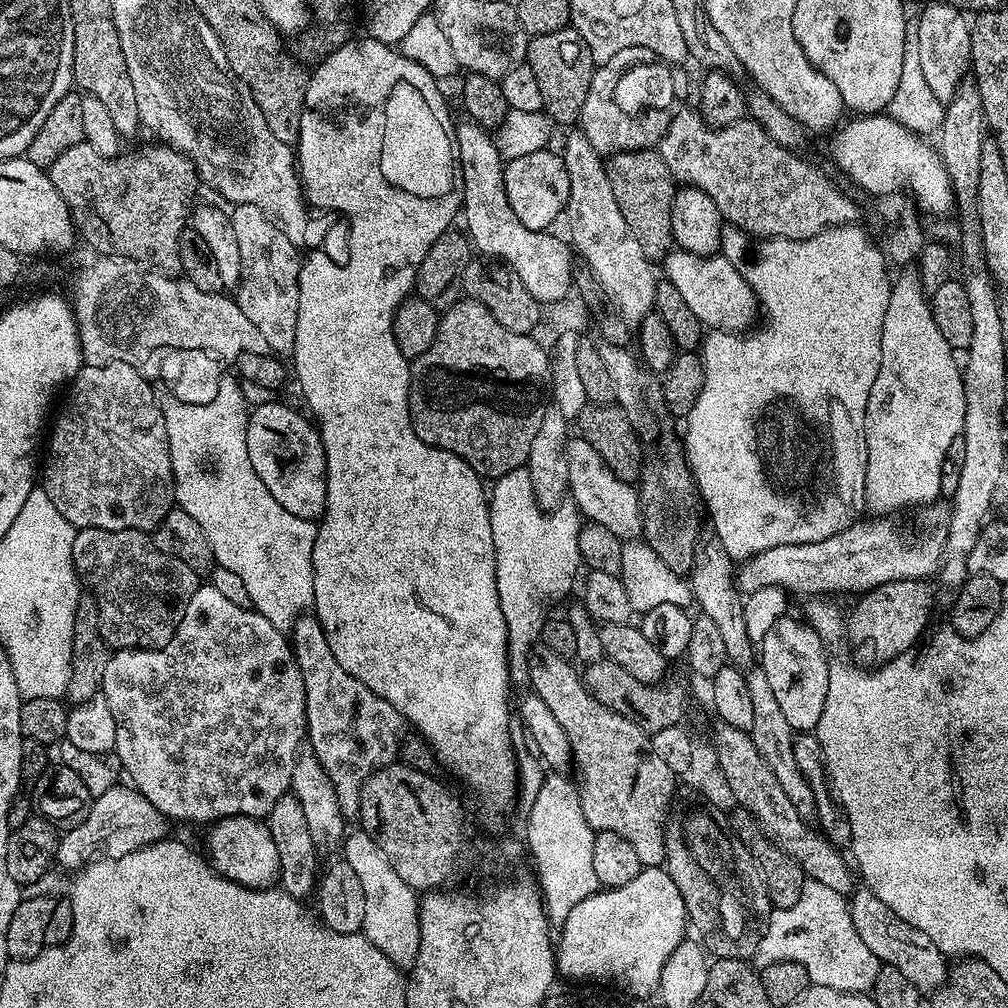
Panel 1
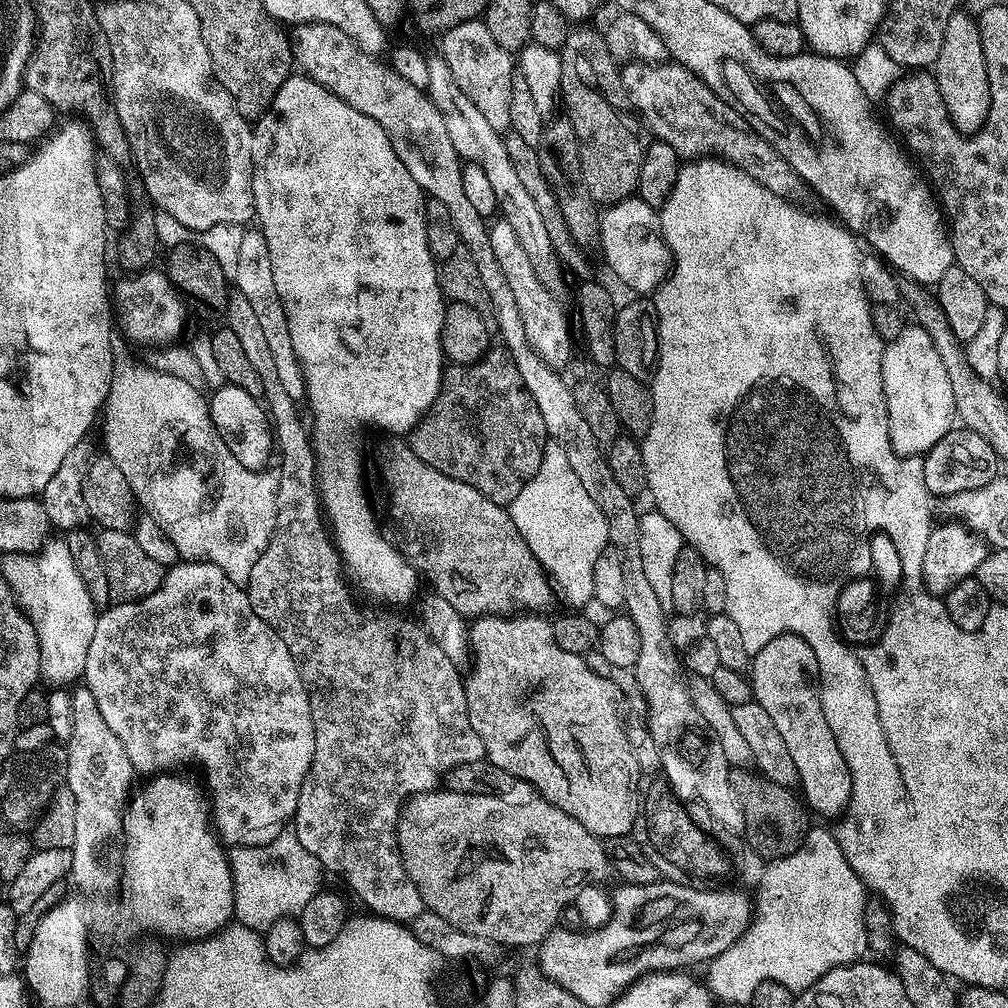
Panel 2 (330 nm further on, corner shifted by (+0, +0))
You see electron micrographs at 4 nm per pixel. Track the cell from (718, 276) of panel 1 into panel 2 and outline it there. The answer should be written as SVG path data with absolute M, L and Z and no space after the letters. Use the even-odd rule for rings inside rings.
M635 194L629 196L627 200L619 200L616 204L607 205L607 207L600 212L600 238L598 244L599 247L604 247L604 256L608 259L608 264L612 267L613 274L616 275L626 287L633 288L633 290L636 291L636 294L644 294L640 292L648 292L648 294L655 293L656 289L659 288L665 280L669 279L672 253L668 250L668 243L666 243L664 237L660 235L660 222L658 219L657 209L652 208L646 202L642 202L640 197Z

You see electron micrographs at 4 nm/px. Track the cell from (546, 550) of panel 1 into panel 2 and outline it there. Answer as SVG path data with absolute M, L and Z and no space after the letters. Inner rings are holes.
M549 442L544 448L538 474L522 486L510 511L514 526L518 526L518 534L526 546L530 546L559 599L561 596L572 610L583 609L580 608L583 604L591 605L594 600L594 562L598 562L598 554L609 547L608 523L602 510L594 506L594 498L590 498L582 482L578 482L578 474L570 470L562 446Z

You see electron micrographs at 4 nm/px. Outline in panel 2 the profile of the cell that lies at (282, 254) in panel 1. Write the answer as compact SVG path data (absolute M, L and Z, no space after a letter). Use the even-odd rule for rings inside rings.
M245 230L242 234L242 243L238 249L238 266L234 277L235 291L240 292L250 302L254 315L258 317L258 326L262 331L274 357L278 370L278 379L286 394L297 402L303 401L306 396L304 371L300 368L298 358L294 354L294 345L290 342L290 326L286 320L286 310L278 298L278 290L274 290L274 270L270 270L270 246L266 246L266 238L259 230Z

